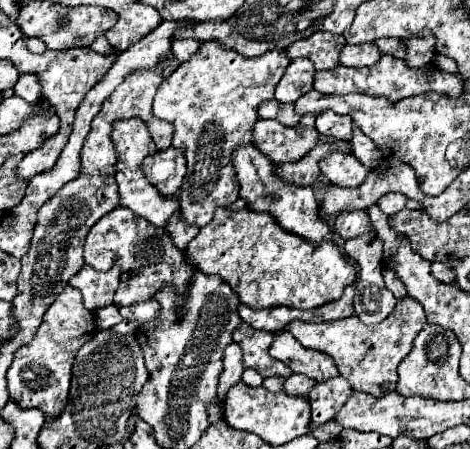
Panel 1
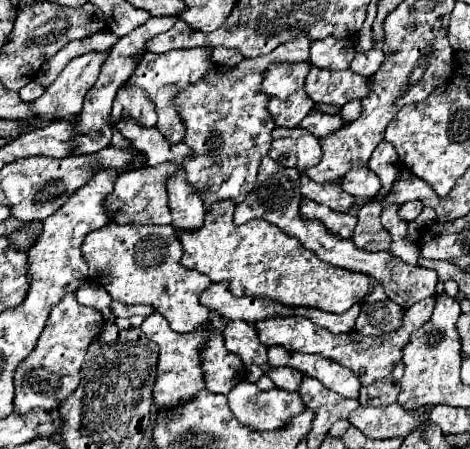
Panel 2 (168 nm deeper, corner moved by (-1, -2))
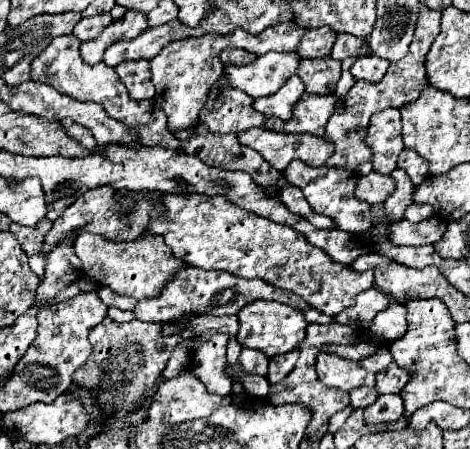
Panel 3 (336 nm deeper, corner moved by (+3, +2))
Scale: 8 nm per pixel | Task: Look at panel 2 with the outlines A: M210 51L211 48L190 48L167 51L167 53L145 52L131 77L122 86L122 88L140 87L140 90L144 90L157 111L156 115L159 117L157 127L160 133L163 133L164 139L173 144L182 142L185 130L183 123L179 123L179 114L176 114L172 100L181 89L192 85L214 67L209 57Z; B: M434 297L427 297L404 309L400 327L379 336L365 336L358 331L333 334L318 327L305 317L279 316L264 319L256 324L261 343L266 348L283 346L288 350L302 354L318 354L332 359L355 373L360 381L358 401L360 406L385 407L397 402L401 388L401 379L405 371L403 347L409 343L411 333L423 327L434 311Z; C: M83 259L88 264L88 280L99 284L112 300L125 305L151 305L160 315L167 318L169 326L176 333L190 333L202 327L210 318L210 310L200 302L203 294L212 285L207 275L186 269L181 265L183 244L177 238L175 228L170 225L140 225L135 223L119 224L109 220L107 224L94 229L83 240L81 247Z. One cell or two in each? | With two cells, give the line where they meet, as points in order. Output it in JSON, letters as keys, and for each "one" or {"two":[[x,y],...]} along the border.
{"A":"one","B":"one","C":"one"}

